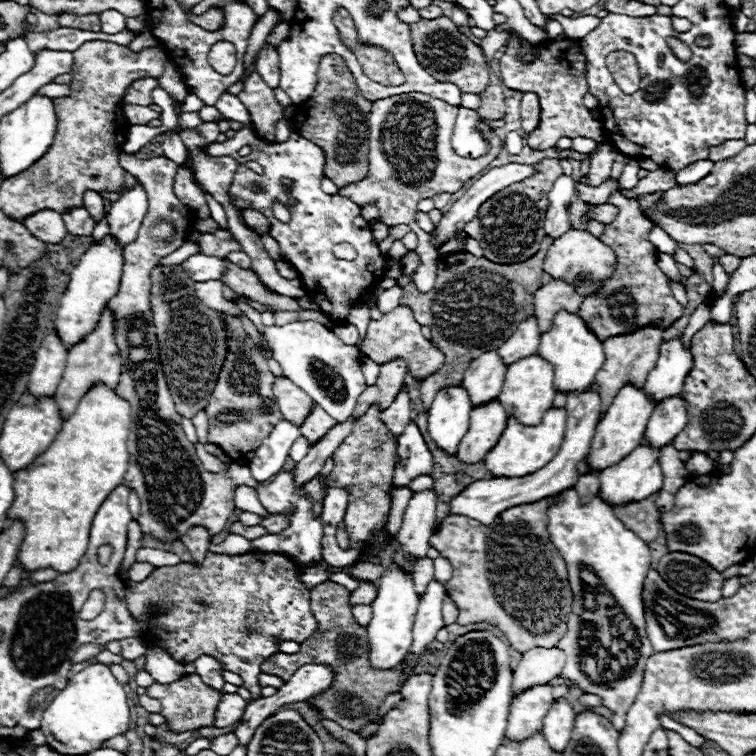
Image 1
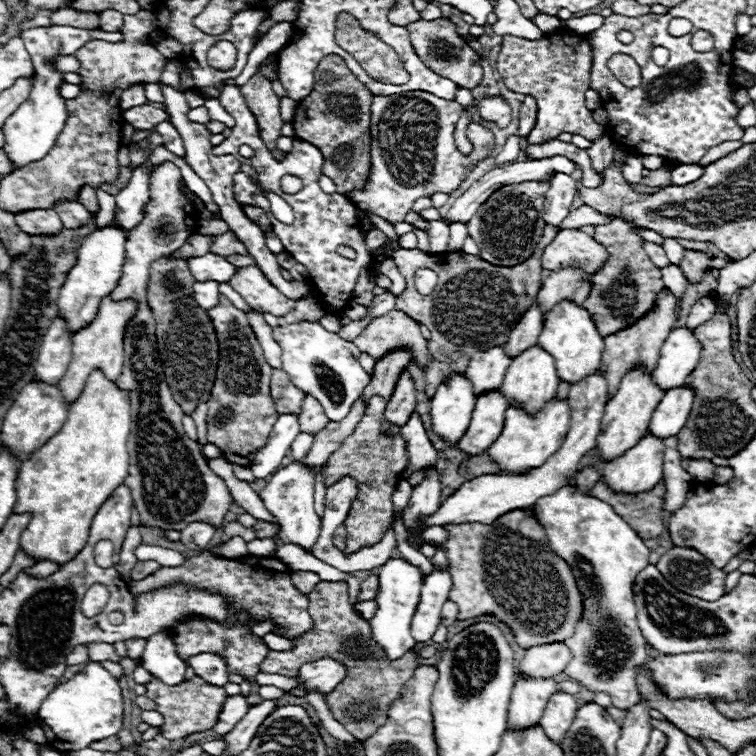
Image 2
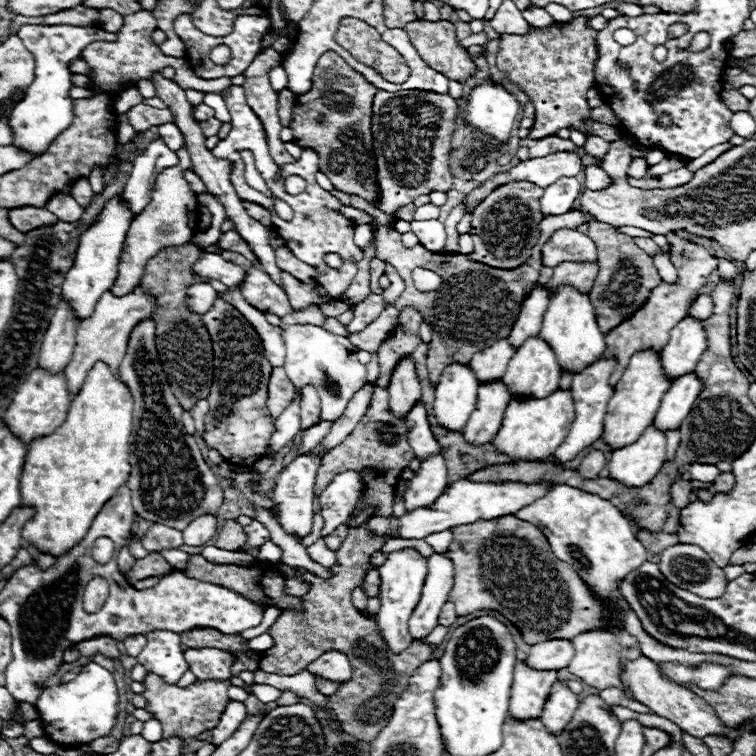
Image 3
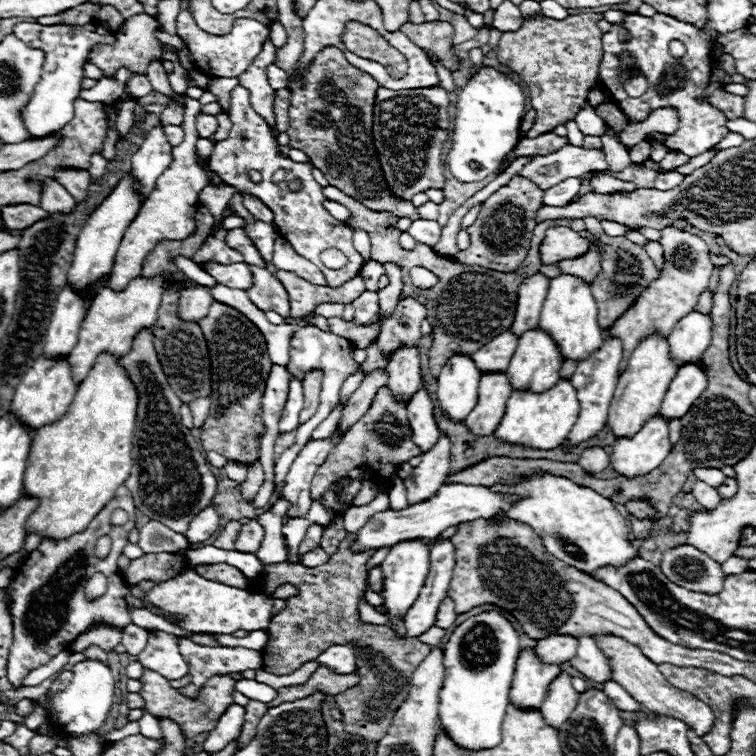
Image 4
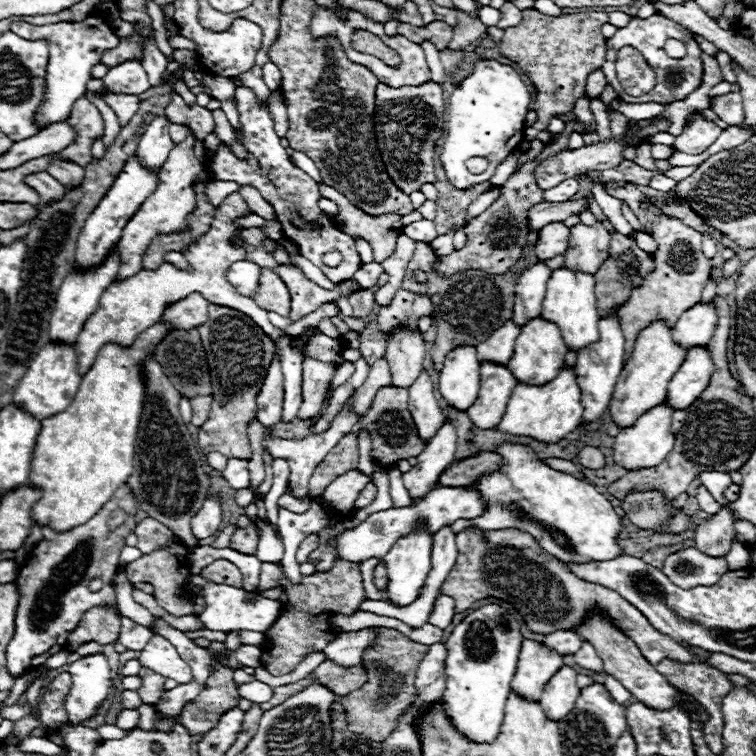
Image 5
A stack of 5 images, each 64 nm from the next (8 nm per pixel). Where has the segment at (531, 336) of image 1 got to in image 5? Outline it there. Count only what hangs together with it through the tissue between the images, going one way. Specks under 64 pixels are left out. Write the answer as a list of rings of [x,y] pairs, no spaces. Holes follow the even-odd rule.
[[[542,260],[520,274],[518,284],[514,286],[514,320],[518,326],[524,326],[530,318],[540,316],[548,278],[550,268]]]

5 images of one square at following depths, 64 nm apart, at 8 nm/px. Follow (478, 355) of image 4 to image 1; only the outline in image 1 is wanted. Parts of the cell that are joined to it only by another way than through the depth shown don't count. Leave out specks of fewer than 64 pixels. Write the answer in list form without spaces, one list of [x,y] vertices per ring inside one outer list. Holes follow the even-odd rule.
[[[496,350],[474,358],[464,372],[464,386],[468,390],[468,396],[472,398],[472,404],[478,406],[492,398],[498,398],[504,384],[504,374],[506,364]]]

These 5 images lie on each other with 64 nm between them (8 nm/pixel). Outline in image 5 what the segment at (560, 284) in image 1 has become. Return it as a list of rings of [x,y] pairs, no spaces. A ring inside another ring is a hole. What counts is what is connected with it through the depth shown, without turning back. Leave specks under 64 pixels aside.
[[[596,220],[594,226],[586,226],[580,222],[570,228],[564,264],[572,270],[584,270],[594,274],[600,262],[604,262],[604,258],[608,256],[608,244],[610,232],[604,228],[600,220]]]

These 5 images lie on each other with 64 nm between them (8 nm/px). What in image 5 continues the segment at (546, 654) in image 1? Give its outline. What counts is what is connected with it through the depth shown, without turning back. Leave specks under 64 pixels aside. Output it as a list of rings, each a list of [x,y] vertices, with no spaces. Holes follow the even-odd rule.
[[[556,630],[556,632],[548,634],[544,642],[548,646],[552,646],[556,652],[566,656],[566,654],[574,654],[576,650],[580,650],[584,640],[574,630]]]

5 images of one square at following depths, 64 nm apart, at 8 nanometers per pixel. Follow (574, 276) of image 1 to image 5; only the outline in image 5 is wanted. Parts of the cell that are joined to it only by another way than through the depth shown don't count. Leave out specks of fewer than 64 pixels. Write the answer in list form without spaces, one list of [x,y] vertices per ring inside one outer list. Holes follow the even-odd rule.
[[[550,222],[548,226],[542,226],[534,248],[536,256],[540,260],[548,260],[548,258],[554,258],[556,254],[566,252],[568,236],[570,236],[570,230],[562,222]]]

